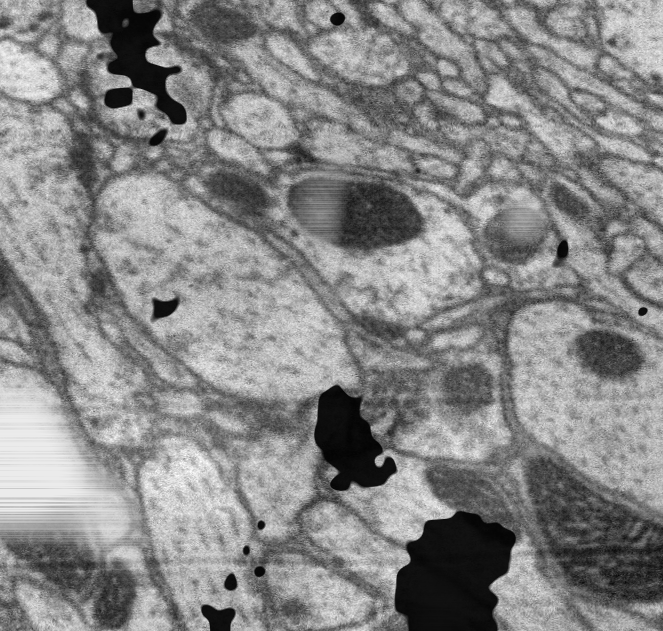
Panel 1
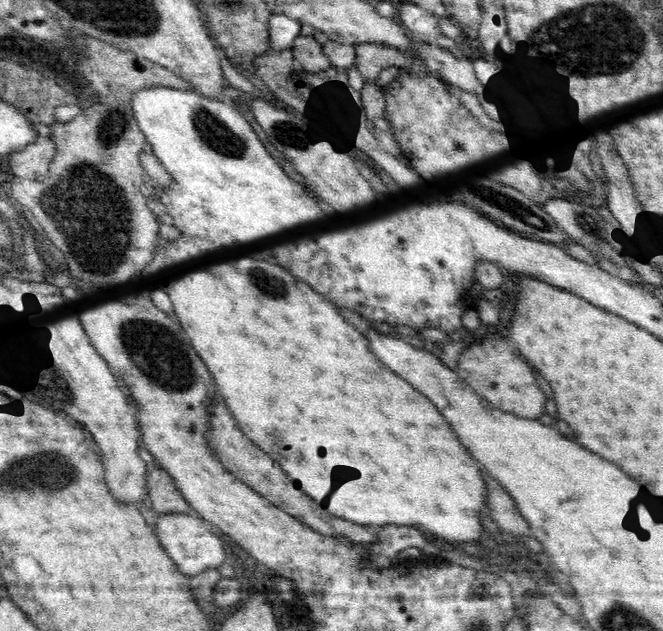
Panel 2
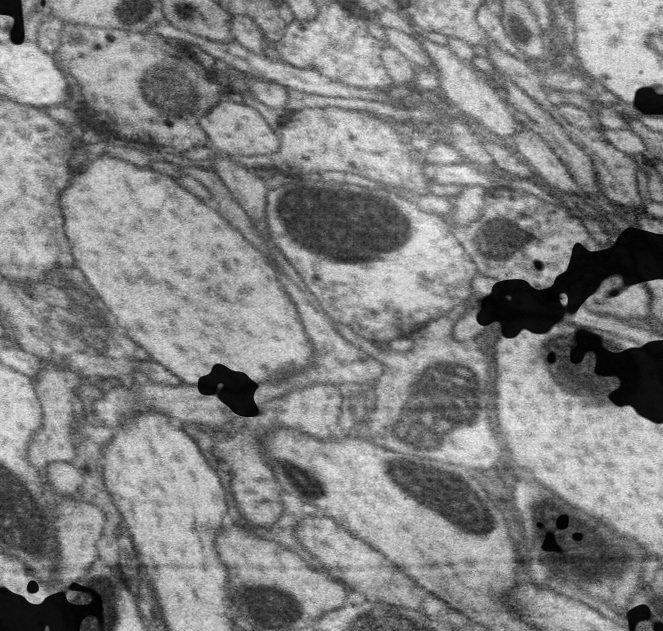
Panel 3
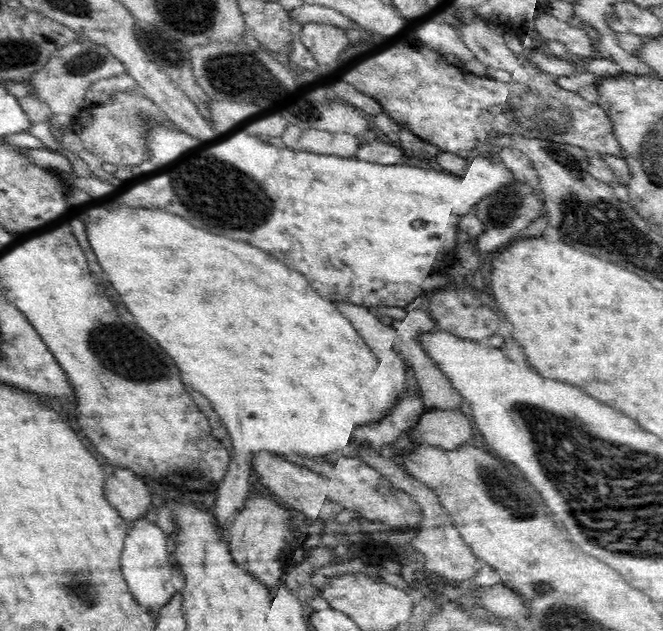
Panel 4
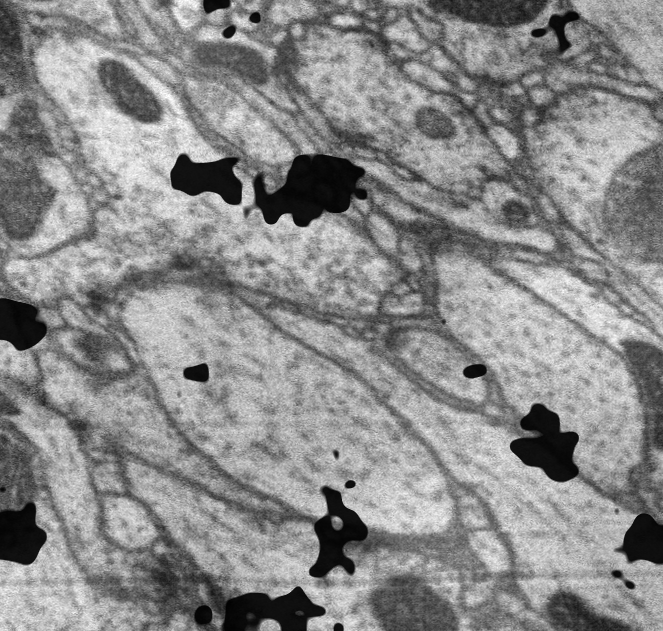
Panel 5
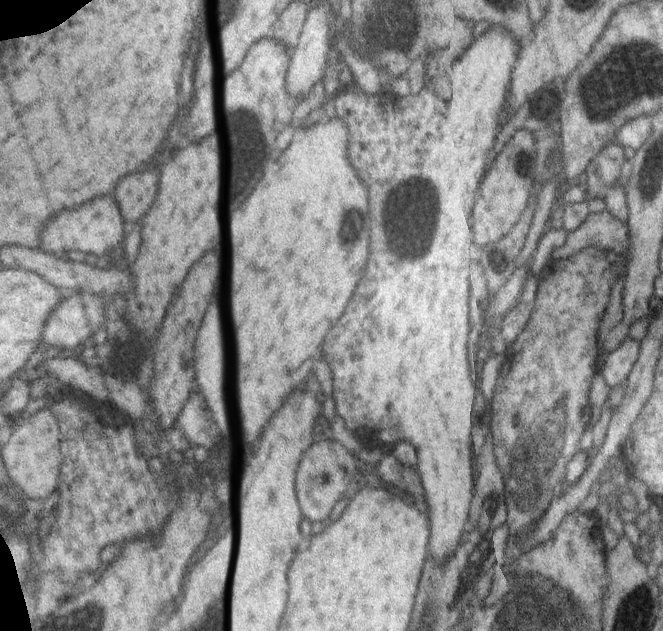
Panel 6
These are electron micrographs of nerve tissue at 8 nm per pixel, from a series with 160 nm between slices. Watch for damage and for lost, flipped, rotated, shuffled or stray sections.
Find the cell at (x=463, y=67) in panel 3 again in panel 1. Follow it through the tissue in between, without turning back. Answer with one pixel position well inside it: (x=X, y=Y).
(x=433, y=32)

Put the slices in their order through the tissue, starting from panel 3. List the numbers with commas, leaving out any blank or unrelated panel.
3, 1, 4, 6, 2, 5

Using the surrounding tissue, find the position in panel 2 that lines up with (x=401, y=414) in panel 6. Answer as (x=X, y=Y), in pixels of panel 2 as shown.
(x=454, y=268)

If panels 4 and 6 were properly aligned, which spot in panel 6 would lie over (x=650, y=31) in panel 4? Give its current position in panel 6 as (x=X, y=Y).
(x=640, y=570)

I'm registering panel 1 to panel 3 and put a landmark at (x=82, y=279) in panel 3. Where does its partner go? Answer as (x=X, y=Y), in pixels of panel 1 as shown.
(x=101, y=270)

